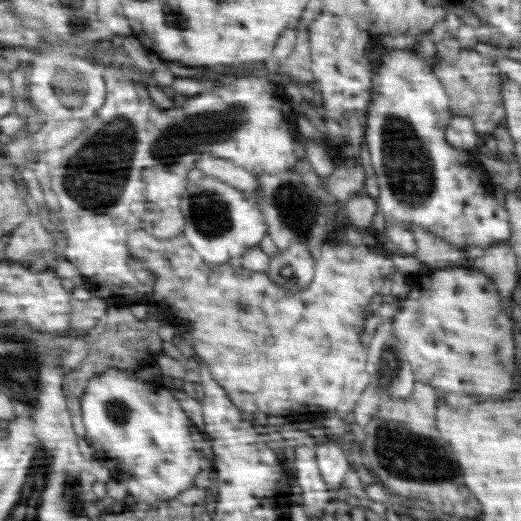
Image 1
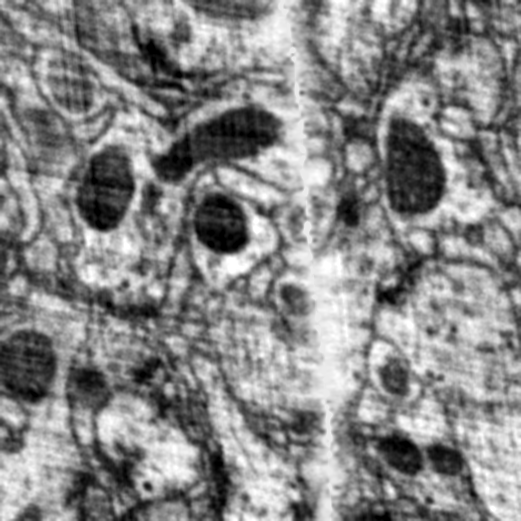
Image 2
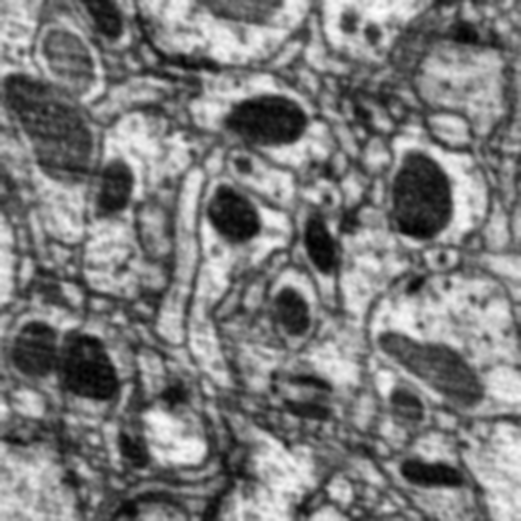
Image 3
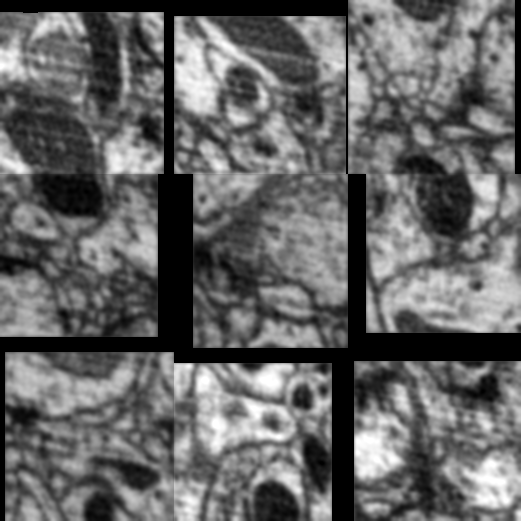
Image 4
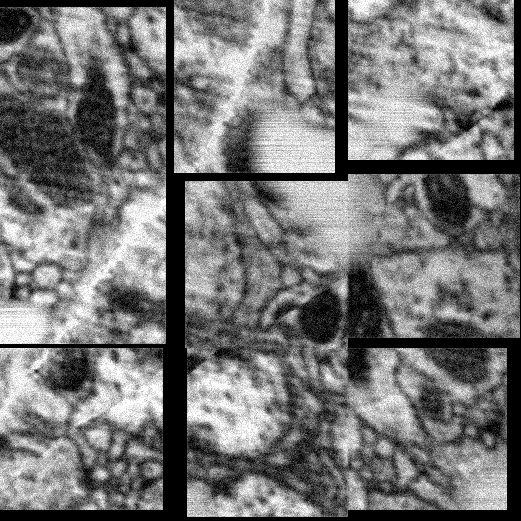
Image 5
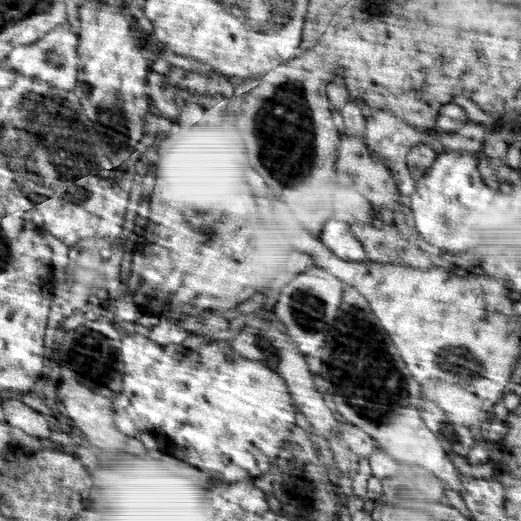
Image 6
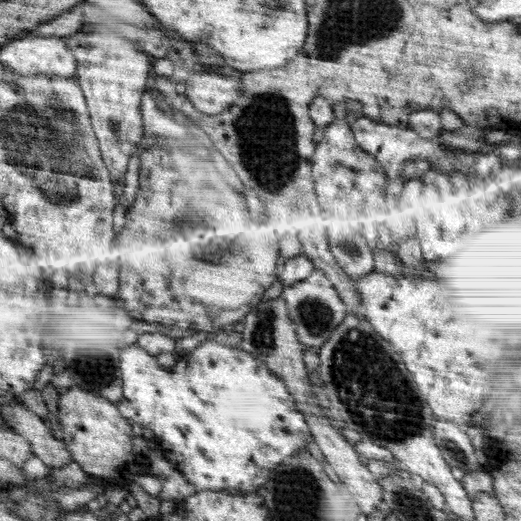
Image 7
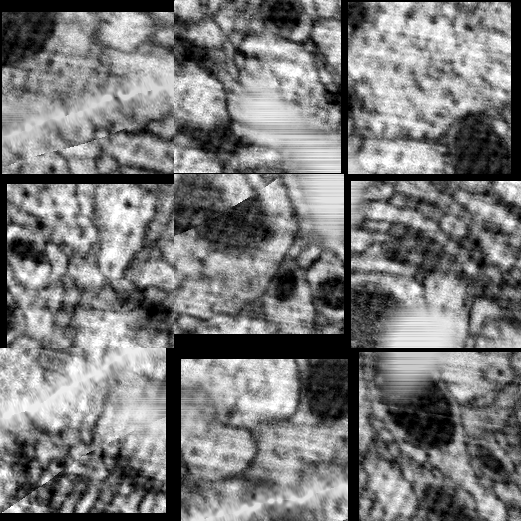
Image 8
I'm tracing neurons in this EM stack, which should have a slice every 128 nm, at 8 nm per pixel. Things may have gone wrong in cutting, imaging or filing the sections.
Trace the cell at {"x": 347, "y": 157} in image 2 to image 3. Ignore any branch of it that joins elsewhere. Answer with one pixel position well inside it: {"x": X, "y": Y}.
{"x": 376, "y": 158}

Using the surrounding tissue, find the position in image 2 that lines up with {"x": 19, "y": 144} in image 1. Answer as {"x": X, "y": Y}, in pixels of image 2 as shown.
{"x": 20, "y": 153}

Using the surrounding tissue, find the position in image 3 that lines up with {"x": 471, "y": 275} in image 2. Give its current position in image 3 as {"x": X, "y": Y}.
{"x": 472, "y": 284}

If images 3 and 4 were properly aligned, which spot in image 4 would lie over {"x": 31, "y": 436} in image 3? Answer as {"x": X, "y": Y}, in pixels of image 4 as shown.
{"x": 15, "y": 252}

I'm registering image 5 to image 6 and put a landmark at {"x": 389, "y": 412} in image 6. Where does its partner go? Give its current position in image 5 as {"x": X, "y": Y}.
{"x": 381, "y": 391}

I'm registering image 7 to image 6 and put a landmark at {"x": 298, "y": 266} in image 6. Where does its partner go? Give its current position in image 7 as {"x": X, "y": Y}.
{"x": 295, "y": 272}

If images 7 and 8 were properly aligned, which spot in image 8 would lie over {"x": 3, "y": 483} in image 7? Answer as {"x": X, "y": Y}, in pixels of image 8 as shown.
{"x": 185, "y": 127}

